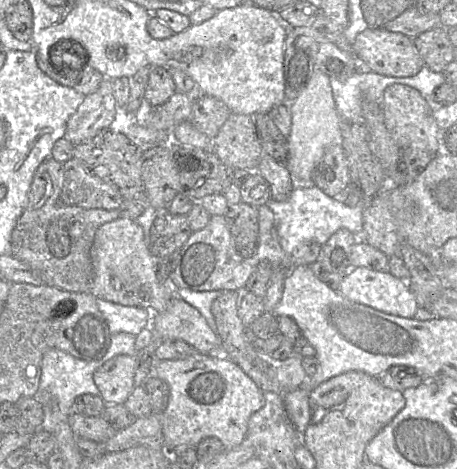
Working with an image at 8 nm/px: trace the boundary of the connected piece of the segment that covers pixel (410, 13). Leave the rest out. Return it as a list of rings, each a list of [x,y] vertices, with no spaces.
[[[411,6],[404,13],[388,22],[384,29],[402,33],[414,40],[421,33],[439,26],[441,26],[439,14],[424,14],[415,6]]]

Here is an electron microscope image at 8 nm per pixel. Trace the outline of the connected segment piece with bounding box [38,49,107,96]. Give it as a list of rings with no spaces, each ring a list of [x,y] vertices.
[[[50,49],[51,63],[48,60],[48,58],[50,59],[49,52],[48,55],[45,55],[45,60],[39,59],[38,66],[46,75],[57,83],[71,87],[86,96],[95,92],[101,83],[107,79],[98,70],[88,66],[87,63],[82,69],[77,70],[66,69],[65,67],[60,69],[54,68],[52,66],[53,50],[51,50],[52,49]]]

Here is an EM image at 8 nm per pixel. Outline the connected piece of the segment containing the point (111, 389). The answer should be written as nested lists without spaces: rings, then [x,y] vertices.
[[[118,355],[107,360],[94,373],[93,379],[106,405],[124,404],[135,388],[137,360]]]

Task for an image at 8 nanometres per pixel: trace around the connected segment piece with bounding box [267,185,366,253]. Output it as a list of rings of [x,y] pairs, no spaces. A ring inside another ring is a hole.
[[[312,185],[296,186],[286,201],[278,202],[270,199],[267,205],[274,213],[279,243],[286,253],[292,253],[306,243],[314,242],[323,246],[336,231],[342,228],[358,237],[362,235],[365,200],[363,204],[349,207]]]

